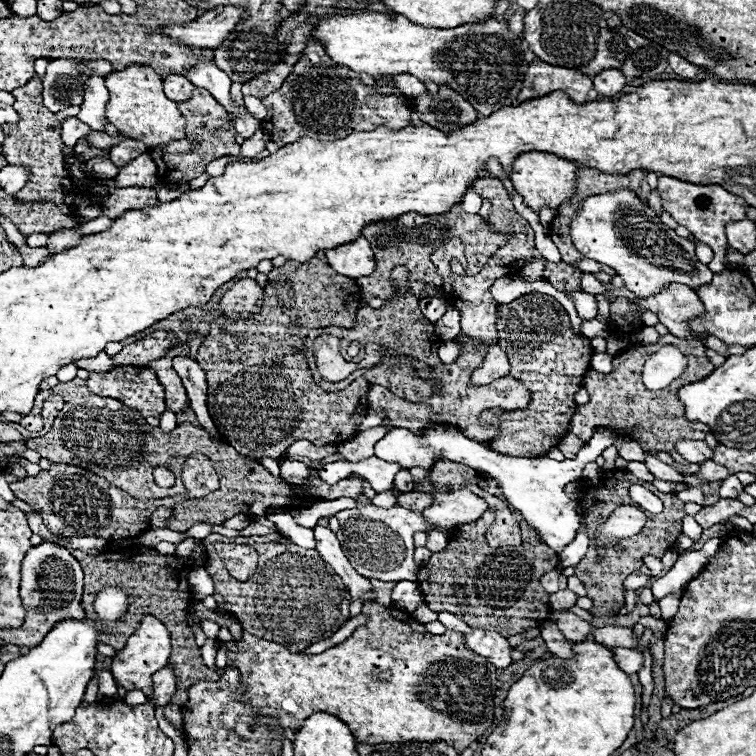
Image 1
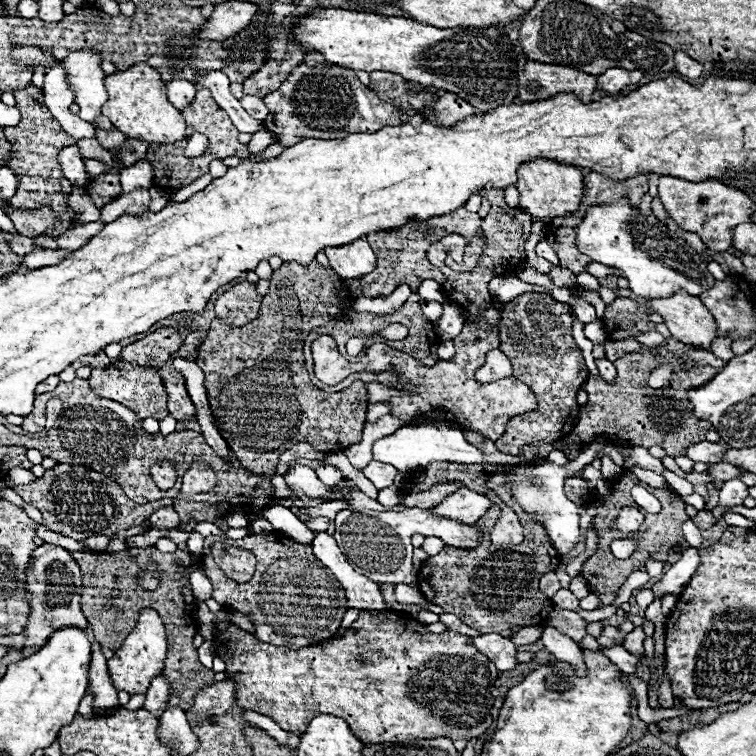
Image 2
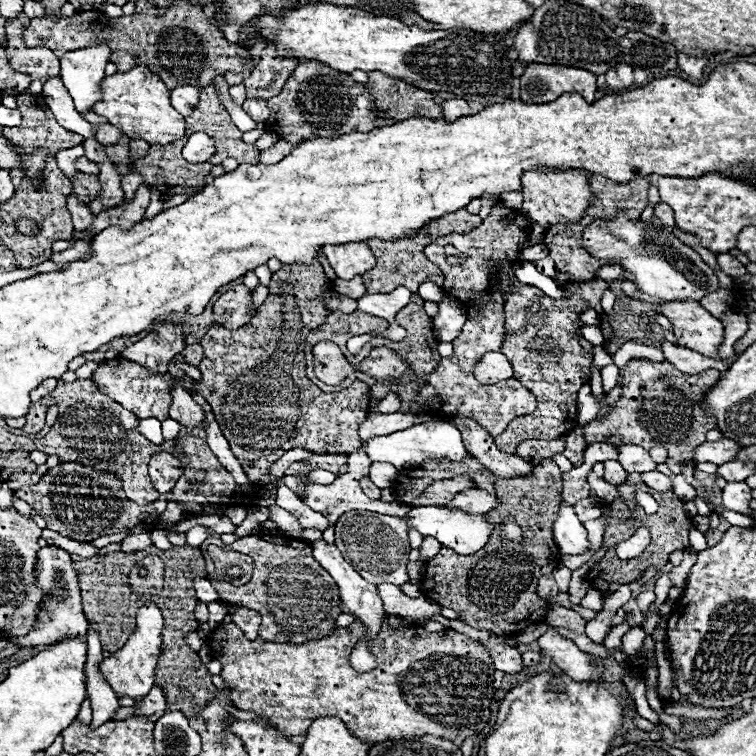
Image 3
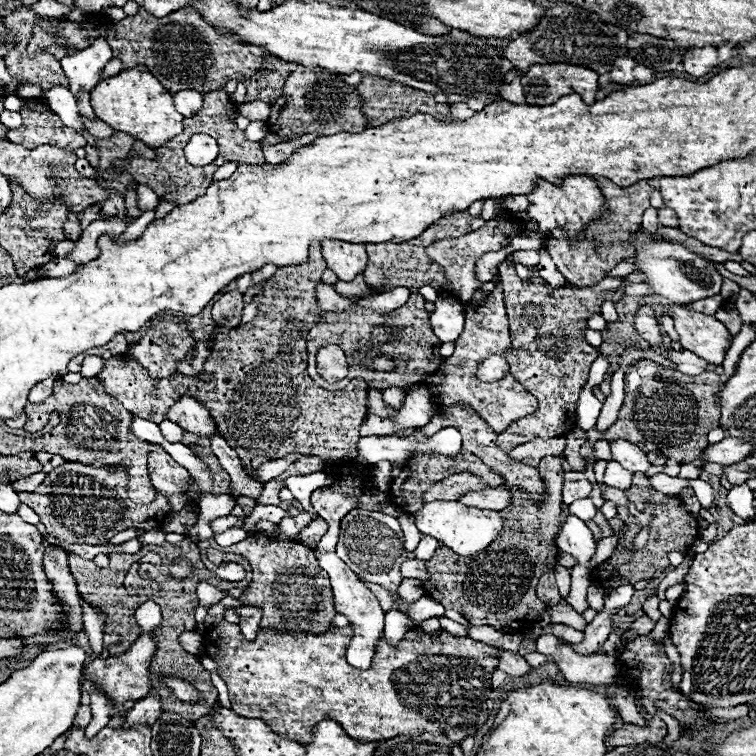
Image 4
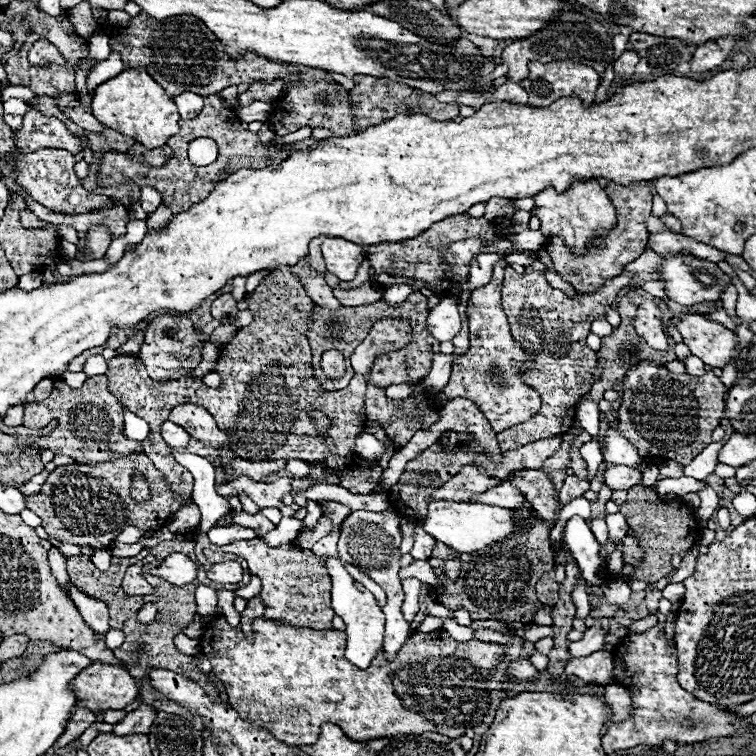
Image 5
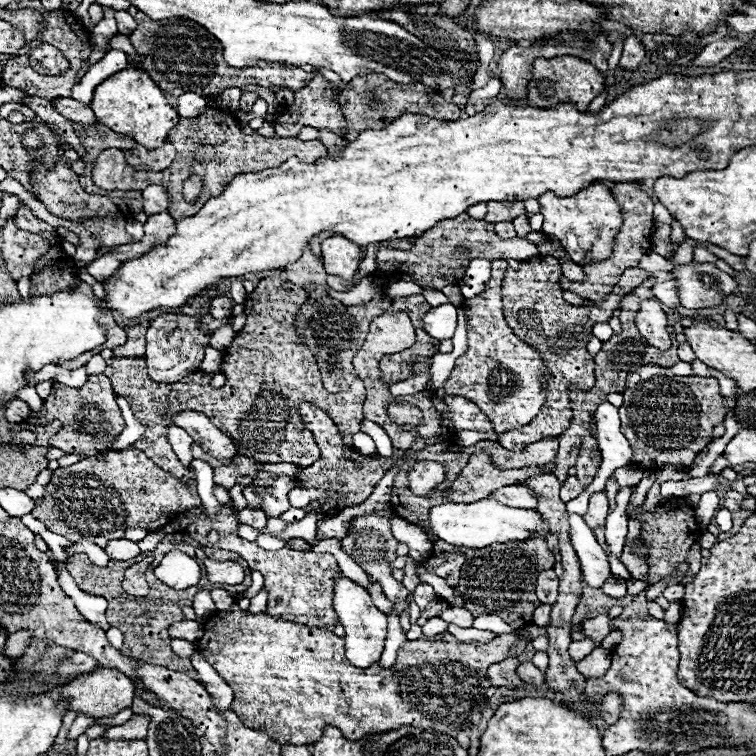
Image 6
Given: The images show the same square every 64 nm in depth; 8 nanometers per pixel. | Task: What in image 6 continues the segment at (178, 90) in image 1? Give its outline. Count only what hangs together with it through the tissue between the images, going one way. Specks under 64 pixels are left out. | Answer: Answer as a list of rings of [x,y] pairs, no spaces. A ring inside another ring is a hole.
[[[186,92],[178,96],[178,114],[182,118],[194,118],[198,114],[202,114],[206,108],[206,98],[198,96],[194,92]]]

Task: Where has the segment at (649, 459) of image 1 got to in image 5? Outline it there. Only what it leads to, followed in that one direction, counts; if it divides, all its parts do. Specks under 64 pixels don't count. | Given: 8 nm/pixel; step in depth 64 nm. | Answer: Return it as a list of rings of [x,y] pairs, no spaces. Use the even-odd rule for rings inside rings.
[[[616,420],[610,422],[610,430],[606,432],[606,438],[604,438],[604,446],[606,446],[606,452],[604,452],[604,462],[606,466],[612,466],[612,464],[622,464],[622,466],[630,466],[630,468],[636,468],[636,470],[644,470],[648,464],[642,464],[644,458],[638,454],[638,450],[624,438],[616,432]]]

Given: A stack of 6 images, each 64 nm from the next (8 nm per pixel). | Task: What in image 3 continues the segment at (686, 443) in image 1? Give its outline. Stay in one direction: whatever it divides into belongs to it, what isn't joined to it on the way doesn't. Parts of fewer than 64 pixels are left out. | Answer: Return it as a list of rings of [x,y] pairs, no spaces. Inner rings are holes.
[[[722,438],[718,442],[704,442],[694,450],[694,462],[712,462],[720,466],[722,462],[732,462],[736,458],[734,452],[738,452],[740,448],[740,444],[728,438]]]

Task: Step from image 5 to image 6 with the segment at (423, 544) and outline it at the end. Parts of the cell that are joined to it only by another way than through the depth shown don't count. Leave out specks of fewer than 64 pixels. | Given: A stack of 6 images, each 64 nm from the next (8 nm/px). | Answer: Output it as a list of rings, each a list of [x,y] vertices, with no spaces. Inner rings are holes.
[[[394,518],[392,520],[392,530],[394,530],[394,536],[400,542],[406,542],[410,546],[410,554],[408,556],[412,560],[424,562],[426,558],[432,556],[432,540],[428,538],[428,534],[420,526],[408,524],[402,518]]]

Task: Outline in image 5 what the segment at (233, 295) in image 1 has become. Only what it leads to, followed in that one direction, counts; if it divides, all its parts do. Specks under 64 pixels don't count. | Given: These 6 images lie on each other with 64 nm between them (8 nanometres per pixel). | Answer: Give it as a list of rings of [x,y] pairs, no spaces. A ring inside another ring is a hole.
[[[222,294],[212,304],[212,318],[220,320],[220,324],[234,324],[238,308],[236,298],[232,294]]]

